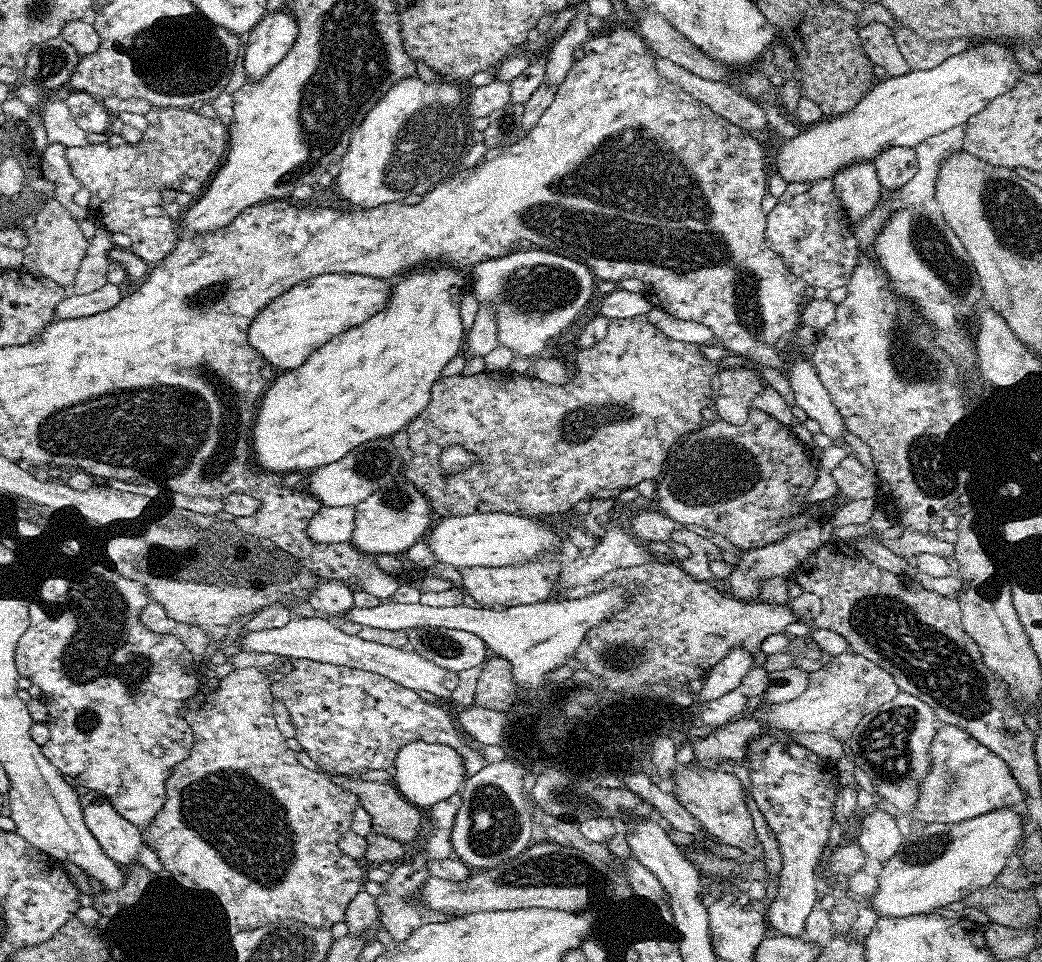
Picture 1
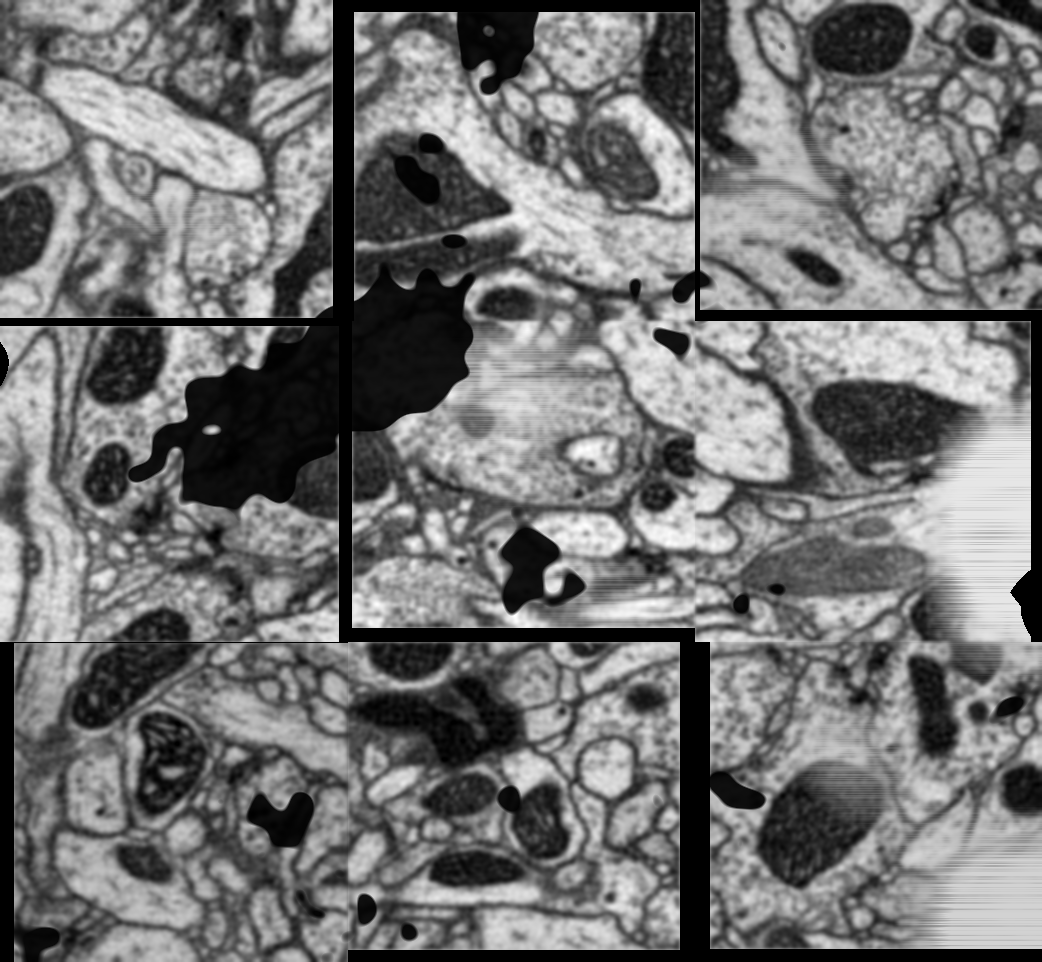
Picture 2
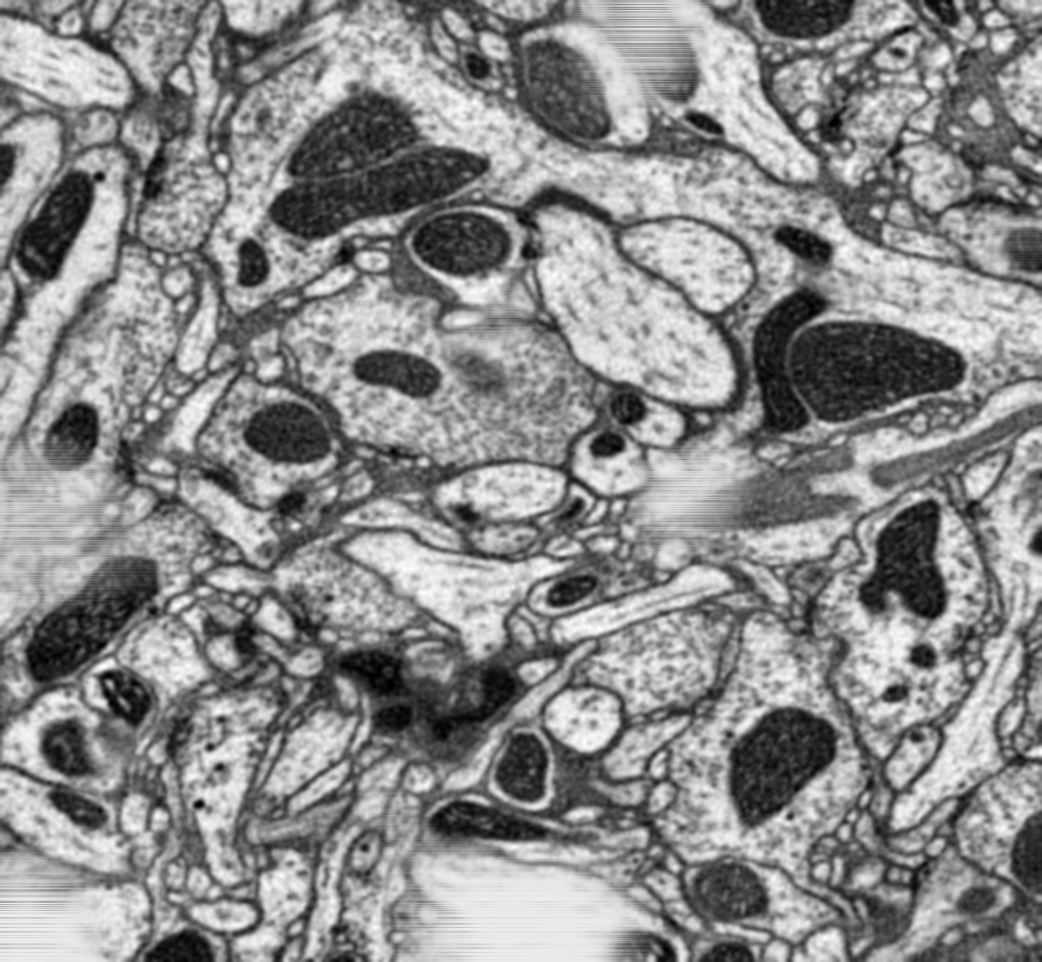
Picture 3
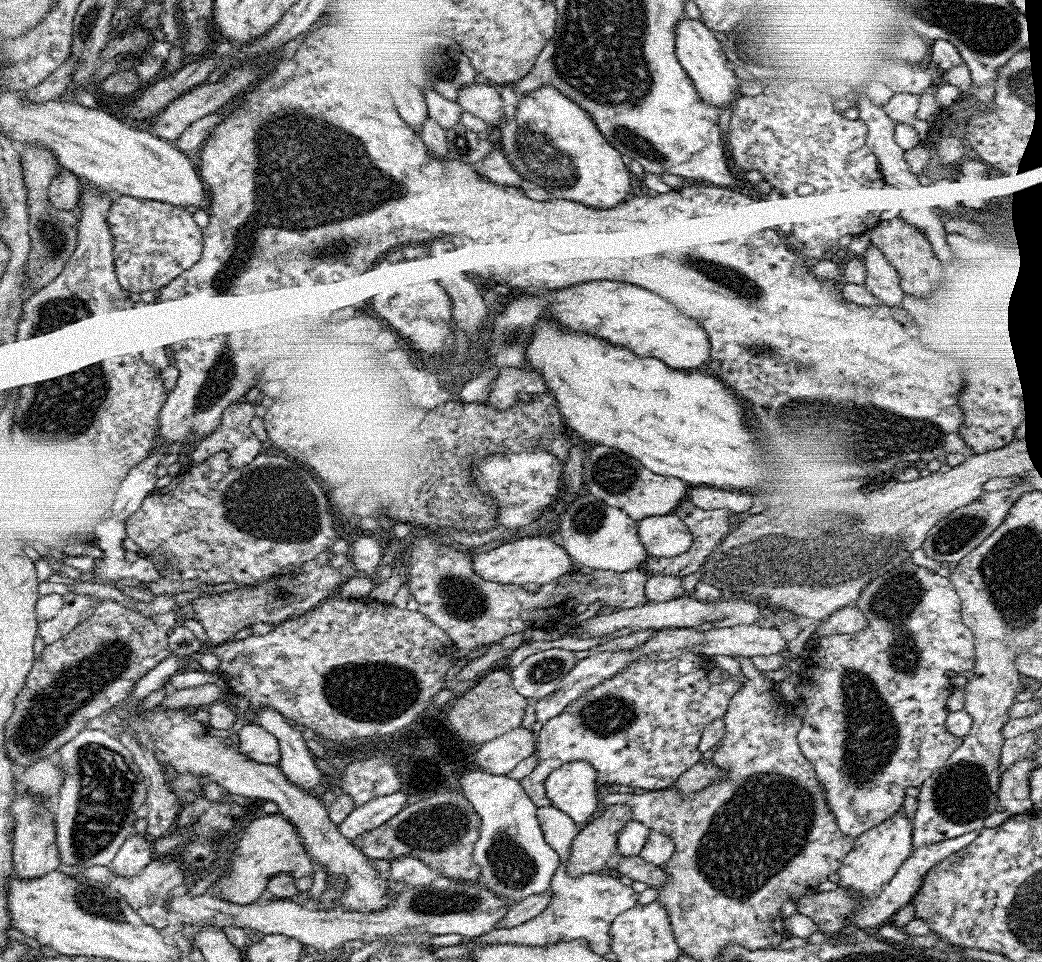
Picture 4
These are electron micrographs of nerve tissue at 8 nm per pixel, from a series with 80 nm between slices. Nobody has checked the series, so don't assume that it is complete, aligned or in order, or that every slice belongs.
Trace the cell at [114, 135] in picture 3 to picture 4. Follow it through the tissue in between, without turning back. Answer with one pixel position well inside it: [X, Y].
[65, 190]

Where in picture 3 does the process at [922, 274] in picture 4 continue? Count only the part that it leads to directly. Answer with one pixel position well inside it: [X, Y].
[940, 178]

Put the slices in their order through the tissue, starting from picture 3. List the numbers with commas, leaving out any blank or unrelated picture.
3, 1, 2, 4

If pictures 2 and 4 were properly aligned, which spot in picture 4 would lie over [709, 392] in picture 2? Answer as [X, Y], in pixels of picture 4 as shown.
[649, 391]

